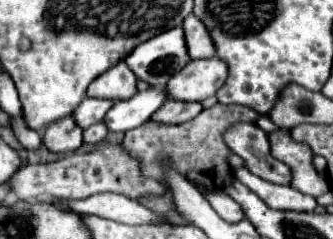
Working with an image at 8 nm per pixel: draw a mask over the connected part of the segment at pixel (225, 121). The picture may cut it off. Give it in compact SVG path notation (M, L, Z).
M218 103L210 109L204 109L198 117L182 125L164 125L156 121L146 121L142 127L126 131L124 147L134 157L140 159L142 171L146 171L146 175L154 175L154 179L162 179L162 183L164 183L164 173L162 173L162 167L156 163L156 159L160 157L170 161L188 181L202 185L206 189L214 189L214 187L222 189L226 181L230 179L230 165L228 165L230 149L222 143L222 131L230 127L232 123L238 123L238 121L254 123L256 119L258 119L258 113L250 111L248 107Z

